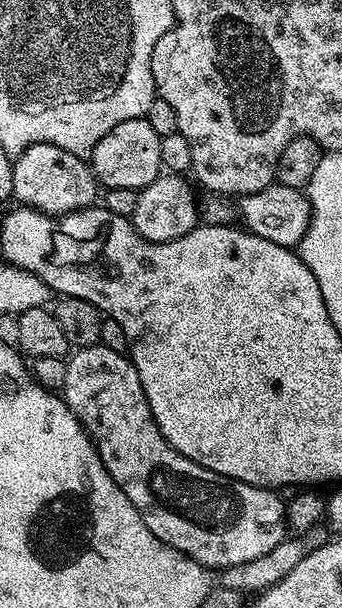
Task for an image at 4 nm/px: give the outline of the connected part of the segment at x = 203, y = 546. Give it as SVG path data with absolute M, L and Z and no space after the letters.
M101 342L88 346L87 348L77 349L77 351L66 360L64 386L60 389L60 392L65 399L66 405L72 410L72 414L76 414L76 418L82 424L82 427L85 428L87 434L90 435L91 440L94 441L94 446L97 448L100 458L108 470L108 474L112 474L116 486L120 486L120 490L124 490L124 494L128 494L128 502L132 502L132 506L136 506L136 510L142 513L148 530L152 530L152 534L156 534L156 538L160 538L160 542L164 542L168 546L180 550L188 558L195 560L204 568L211 570L223 568L223 570L229 570L241 564L251 564L254 560L264 558L264 554L268 554L280 541L287 539L287 505L284 503L283 498L281 500L281 498L278 497L281 495L279 495L277 491L269 488L261 488L260 486L252 486L248 482L229 480L227 476L221 476L212 470L208 470L204 466L200 466L196 462L192 462L192 458L184 458L184 454L177 452L176 449L166 441L164 434L160 434L160 430L152 418L150 407L146 401L146 395L144 394L144 386L140 386L140 374L136 374L136 366L130 360L129 355L112 350L108 346L101 344Z

